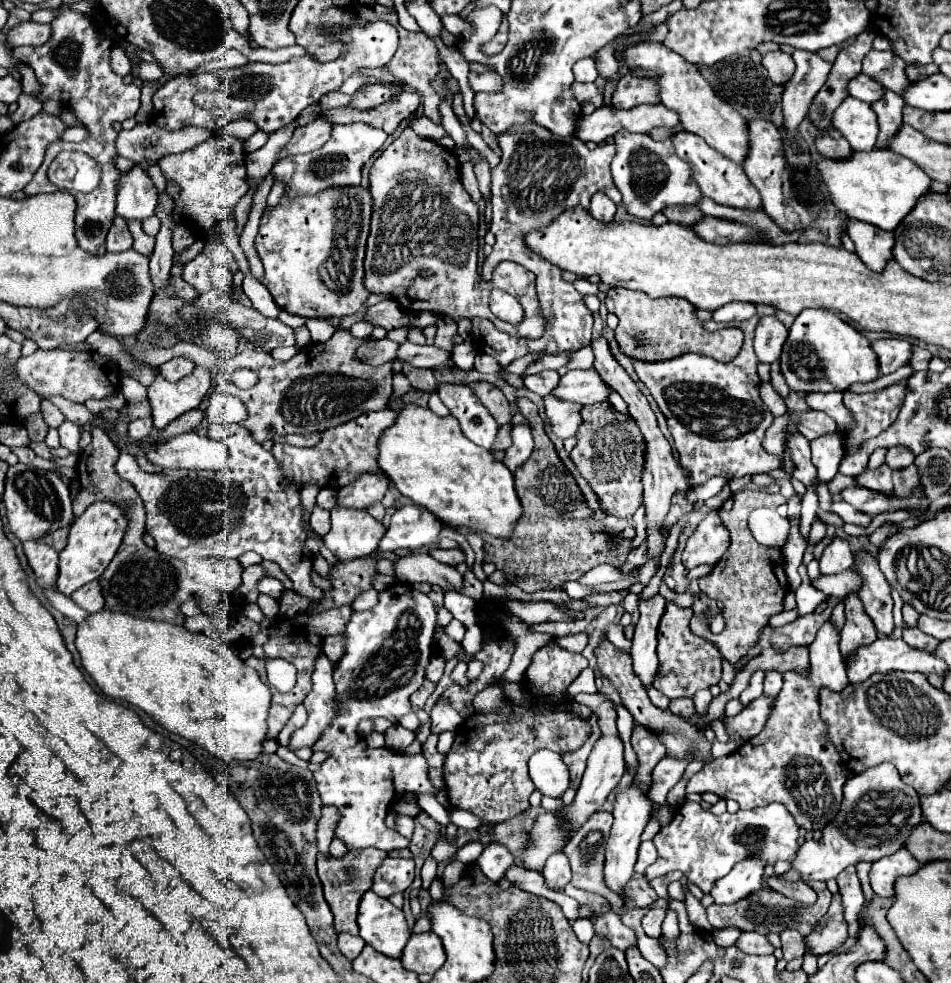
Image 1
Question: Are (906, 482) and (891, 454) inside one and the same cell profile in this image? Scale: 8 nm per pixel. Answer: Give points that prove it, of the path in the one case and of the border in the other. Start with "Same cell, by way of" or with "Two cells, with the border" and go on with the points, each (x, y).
Two cells, with the border (893, 472), (900, 469), (906, 469), (906, 467), (910, 467), (910, 465), (914, 464)

